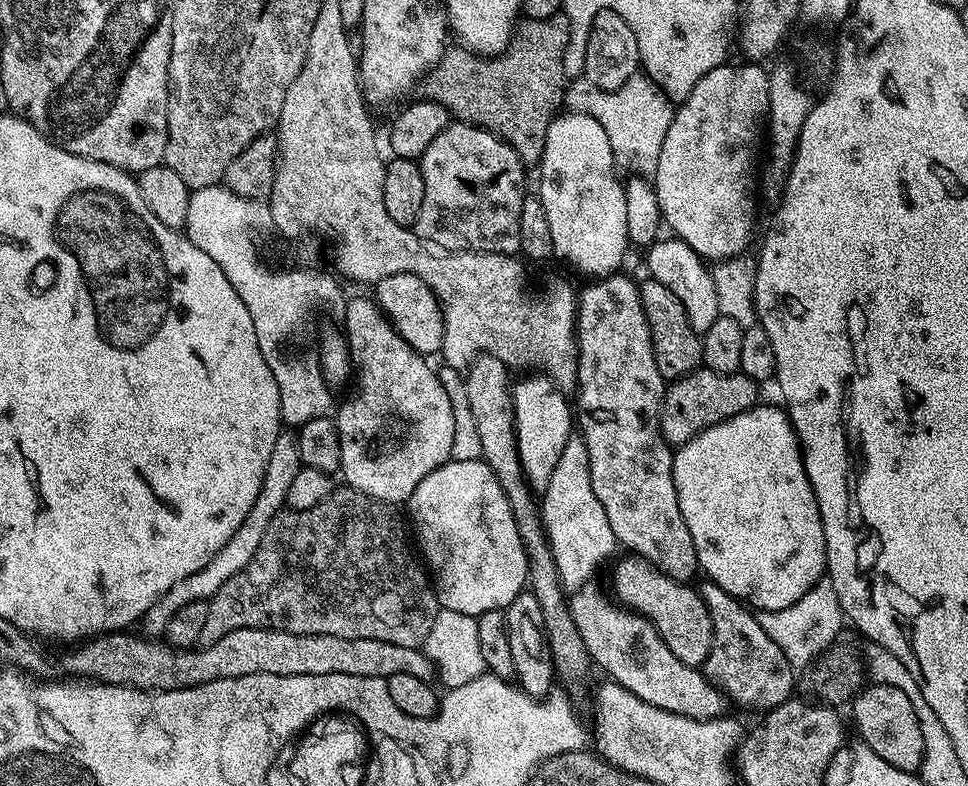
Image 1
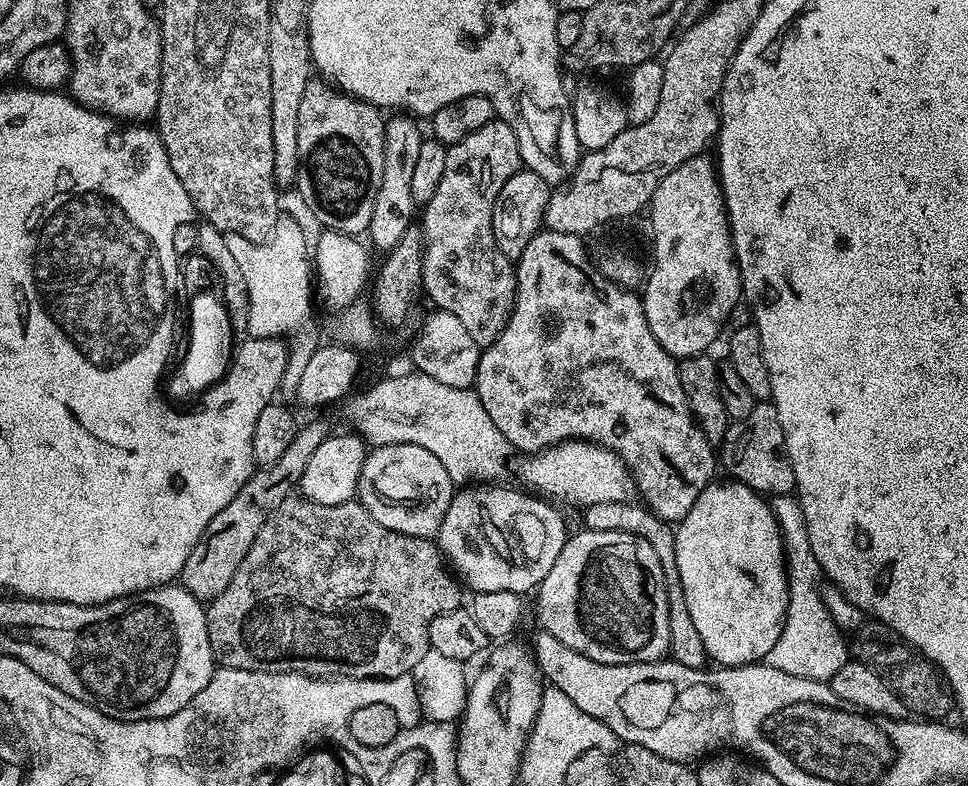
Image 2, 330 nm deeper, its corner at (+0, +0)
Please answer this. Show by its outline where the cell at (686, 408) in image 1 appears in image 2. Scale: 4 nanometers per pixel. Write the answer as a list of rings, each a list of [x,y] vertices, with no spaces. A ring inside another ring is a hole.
[[[758,402],[754,410],[750,410],[750,418],[734,420],[729,423],[723,440],[718,445],[718,460],[729,472],[733,481],[750,486],[765,498],[778,496],[790,496],[795,493],[796,479],[792,473],[792,467],[788,461],[788,453],[784,451],[784,435],[782,434],[782,422],[778,422],[778,410],[770,402]]]

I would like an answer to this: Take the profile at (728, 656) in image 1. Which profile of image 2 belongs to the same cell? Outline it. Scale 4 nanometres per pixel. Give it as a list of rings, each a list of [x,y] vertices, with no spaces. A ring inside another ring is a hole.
[[[594,502],[583,509],[584,528],[590,530],[614,530],[615,532],[629,532],[638,538],[646,538],[650,546],[654,546],[654,554],[658,554],[658,562],[662,566],[662,578],[666,590],[666,602],[668,603],[668,617],[670,618],[670,656],[677,664],[687,668],[704,668],[706,657],[704,647],[698,638],[698,632],[694,630],[694,622],[690,622],[686,602],[682,594],[682,586],[676,569],[676,538],[673,529],[665,521],[649,511],[643,504],[637,502]]]

